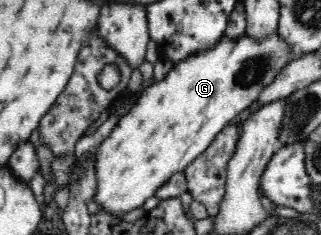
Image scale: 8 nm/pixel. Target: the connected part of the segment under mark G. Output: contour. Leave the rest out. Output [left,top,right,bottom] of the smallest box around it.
[93,29,293,218]

